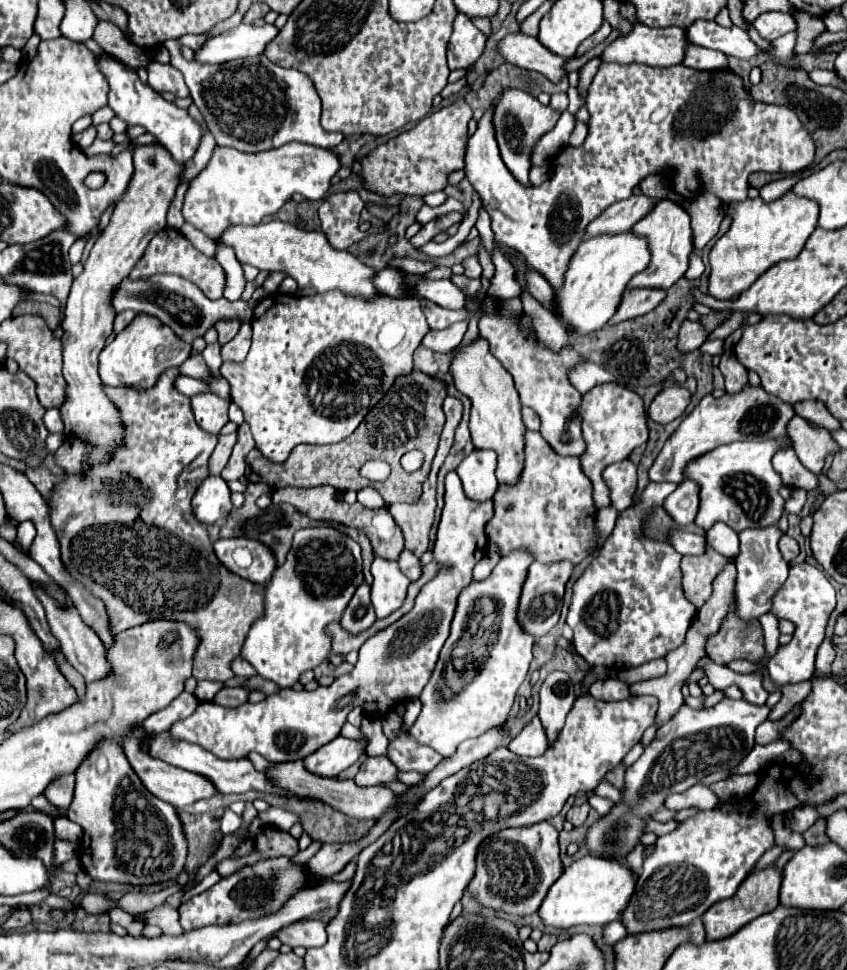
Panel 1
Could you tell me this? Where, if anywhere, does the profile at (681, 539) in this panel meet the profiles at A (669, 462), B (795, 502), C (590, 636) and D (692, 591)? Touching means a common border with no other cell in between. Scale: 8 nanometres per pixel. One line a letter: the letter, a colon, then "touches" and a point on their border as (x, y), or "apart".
A: apart
B: apart
C: touches (675, 548)
D: touches (697, 555)

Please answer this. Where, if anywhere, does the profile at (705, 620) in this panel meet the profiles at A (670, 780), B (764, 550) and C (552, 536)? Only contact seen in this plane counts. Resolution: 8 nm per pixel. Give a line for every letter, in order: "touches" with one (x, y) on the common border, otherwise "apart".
A: touches (673, 715)
B: touches (736, 580)
C: apart

